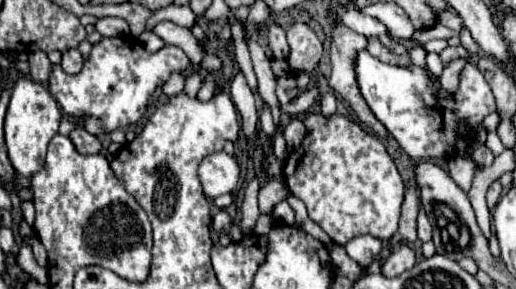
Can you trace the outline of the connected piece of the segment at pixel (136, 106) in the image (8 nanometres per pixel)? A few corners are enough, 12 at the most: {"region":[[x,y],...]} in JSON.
{"region":[[101,39],[79,75],[53,65],[49,91],[107,133],[137,123],[173,73],[199,71],[183,49],[147,53]]}

